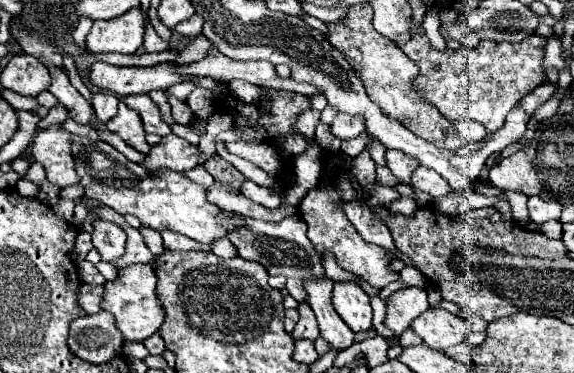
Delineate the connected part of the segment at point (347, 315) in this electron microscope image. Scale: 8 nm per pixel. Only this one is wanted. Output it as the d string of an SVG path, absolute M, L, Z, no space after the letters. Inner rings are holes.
M335 282L333 286L333 306L337 314L343 318L343 322L353 332L365 332L369 330L373 312L369 304L369 296L363 292L361 286L355 282Z

